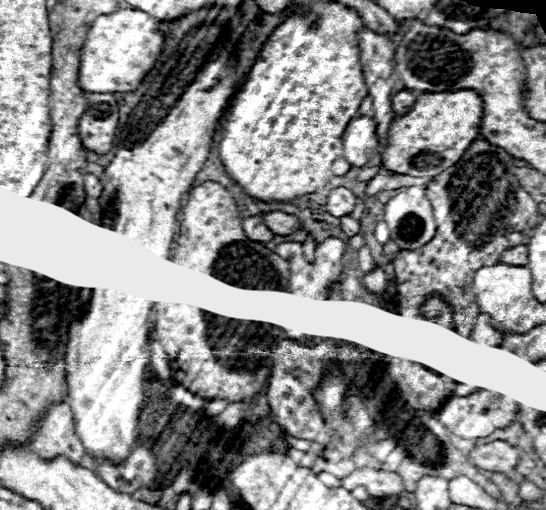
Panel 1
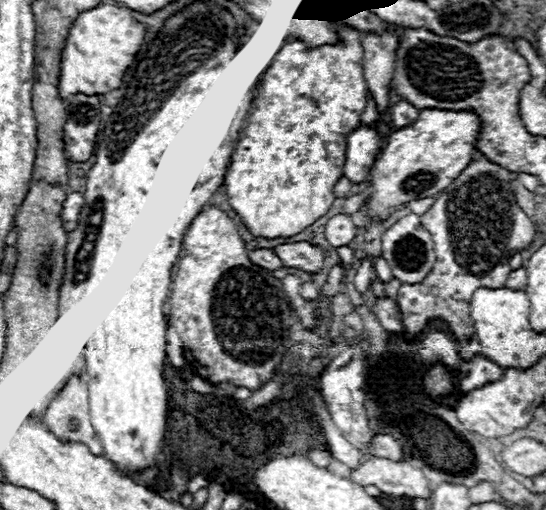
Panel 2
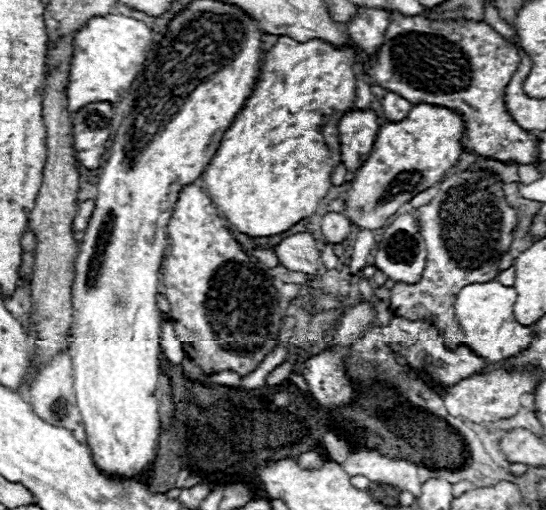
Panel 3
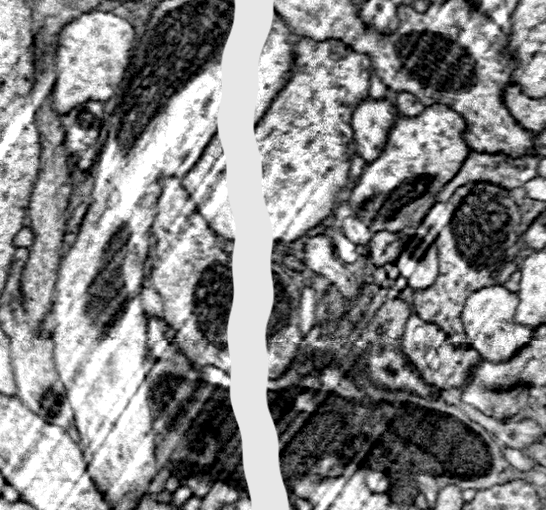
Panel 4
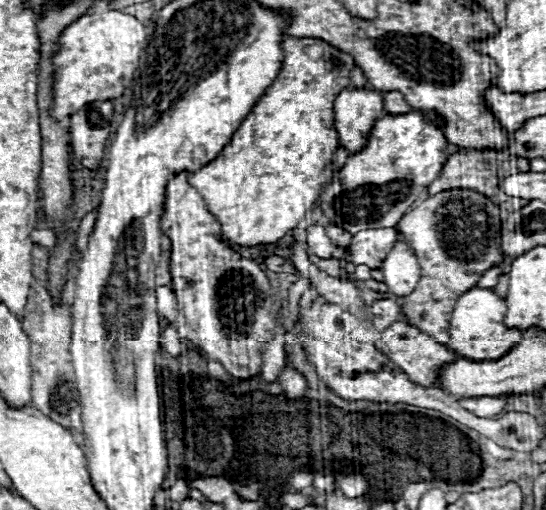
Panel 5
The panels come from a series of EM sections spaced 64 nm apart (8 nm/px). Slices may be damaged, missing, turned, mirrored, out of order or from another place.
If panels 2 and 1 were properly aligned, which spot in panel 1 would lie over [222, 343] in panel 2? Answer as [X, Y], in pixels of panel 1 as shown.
[214, 352]

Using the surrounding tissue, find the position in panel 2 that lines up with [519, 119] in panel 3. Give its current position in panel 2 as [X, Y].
[527, 125]

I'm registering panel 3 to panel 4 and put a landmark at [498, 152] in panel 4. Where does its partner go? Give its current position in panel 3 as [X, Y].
[486, 152]

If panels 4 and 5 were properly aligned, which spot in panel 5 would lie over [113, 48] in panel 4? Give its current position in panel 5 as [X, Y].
[125, 48]

